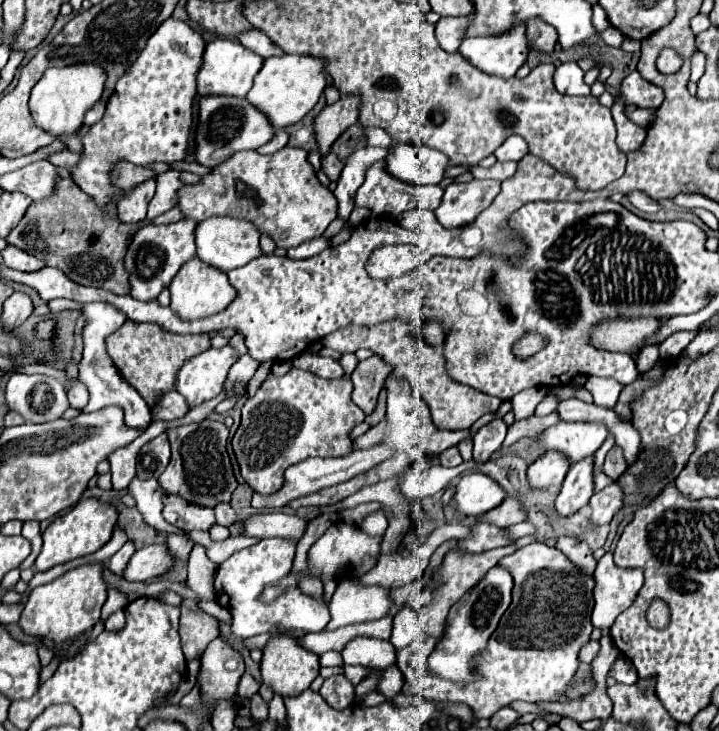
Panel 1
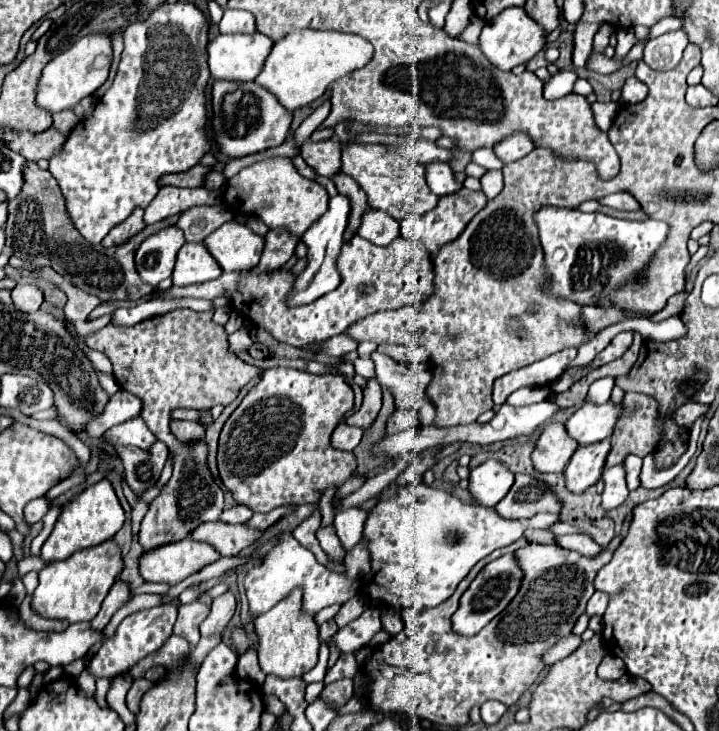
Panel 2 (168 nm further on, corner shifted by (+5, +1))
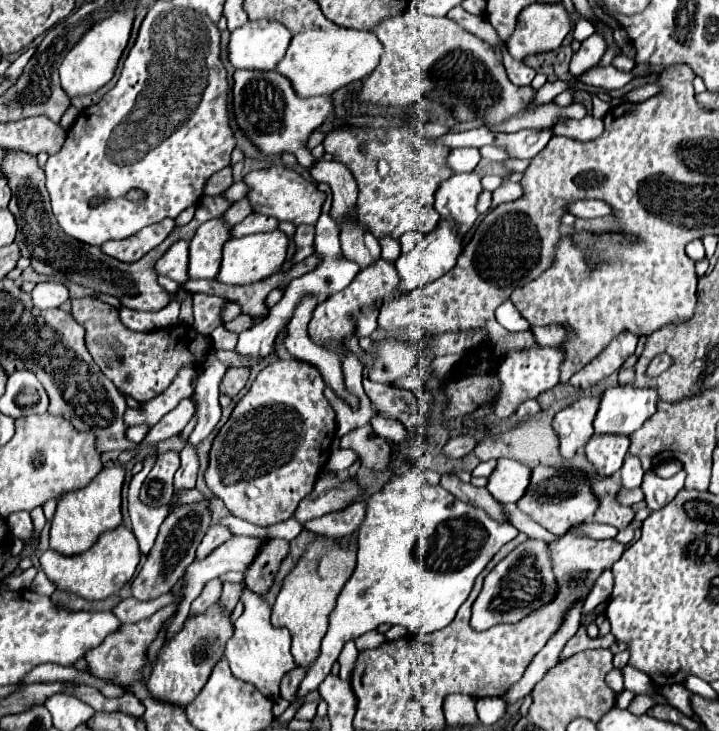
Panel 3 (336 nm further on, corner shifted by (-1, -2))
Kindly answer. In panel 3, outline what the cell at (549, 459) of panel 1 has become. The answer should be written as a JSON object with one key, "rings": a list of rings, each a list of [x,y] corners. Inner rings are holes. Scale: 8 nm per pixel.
{"rings":[[[600,395],[580,397],[554,417],[554,431],[560,439],[562,457],[574,457],[576,449],[584,447],[594,435],[594,417],[600,405]]]}

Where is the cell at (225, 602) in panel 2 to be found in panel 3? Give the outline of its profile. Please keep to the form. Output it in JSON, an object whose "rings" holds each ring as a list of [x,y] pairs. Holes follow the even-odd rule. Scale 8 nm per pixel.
{"rings":[[[228,581],[224,583],[224,591],[222,591],[220,601],[222,601],[222,607],[224,607],[226,611],[232,611],[232,609],[234,609],[234,605],[238,603],[244,587],[246,587],[244,583],[228,583]]]}

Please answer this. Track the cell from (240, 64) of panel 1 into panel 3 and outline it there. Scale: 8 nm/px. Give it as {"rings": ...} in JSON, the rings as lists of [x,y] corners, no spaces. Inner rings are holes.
{"rings":[[[248,21],[232,33],[228,57],[236,69],[272,71],[284,57],[290,39],[290,29],[280,21]]]}

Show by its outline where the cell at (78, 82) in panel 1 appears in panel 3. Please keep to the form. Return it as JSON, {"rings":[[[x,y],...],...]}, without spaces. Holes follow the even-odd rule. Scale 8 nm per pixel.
{"rings":[[[132,9],[132,11],[124,11],[124,13],[114,13],[114,15],[98,21],[68,51],[68,55],[64,57],[64,61],[60,65],[60,81],[62,81],[62,89],[70,97],[90,95],[90,93],[98,91],[100,87],[104,87],[114,77],[116,65],[118,65],[122,51],[126,49],[126,43],[130,37],[134,17],[136,17],[136,11]]]}

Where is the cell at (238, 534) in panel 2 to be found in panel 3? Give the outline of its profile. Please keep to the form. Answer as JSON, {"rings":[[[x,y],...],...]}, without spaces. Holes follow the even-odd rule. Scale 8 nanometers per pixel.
{"rings":[[[270,539],[266,547],[258,553],[258,559],[254,559],[252,567],[246,571],[246,587],[256,595],[266,595],[274,583],[274,575],[282,563],[282,559],[288,555],[290,543],[284,539]]]}

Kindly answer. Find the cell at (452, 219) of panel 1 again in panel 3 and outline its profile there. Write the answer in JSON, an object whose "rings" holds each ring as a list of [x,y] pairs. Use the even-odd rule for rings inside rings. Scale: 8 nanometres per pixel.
{"rings":[[[440,223],[410,253],[404,253],[398,257],[396,271],[398,271],[400,283],[396,287],[396,293],[410,293],[418,287],[424,287],[440,279],[444,273],[448,273],[456,265],[456,259],[460,253],[462,253],[462,239],[454,239],[454,231],[450,231],[450,223]]]}

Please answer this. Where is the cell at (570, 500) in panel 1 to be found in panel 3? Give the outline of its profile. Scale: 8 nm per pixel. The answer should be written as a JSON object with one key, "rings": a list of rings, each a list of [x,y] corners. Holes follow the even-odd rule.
{"rings":[[[606,433],[606,435],[592,435],[592,439],[586,443],[586,457],[592,461],[602,475],[614,475],[628,455],[630,437],[618,435],[618,433]]]}

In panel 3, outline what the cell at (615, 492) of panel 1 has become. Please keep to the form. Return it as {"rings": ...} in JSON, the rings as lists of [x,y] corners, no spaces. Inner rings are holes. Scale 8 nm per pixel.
{"rings":[[[628,455],[626,461],[624,461],[624,467],[622,467],[624,489],[636,489],[636,487],[640,487],[642,477],[644,477],[644,469],[640,465],[640,459],[634,457],[634,455]]]}

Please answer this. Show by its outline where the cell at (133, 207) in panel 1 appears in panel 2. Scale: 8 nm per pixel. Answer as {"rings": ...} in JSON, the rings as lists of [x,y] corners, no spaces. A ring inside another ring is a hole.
{"rings":[[[134,208],[134,212],[124,220],[120,222],[118,226],[114,226],[106,238],[102,240],[104,246],[116,246],[116,244],[124,244],[124,240],[128,240],[130,236],[134,236],[136,232],[140,232],[140,228],[144,228],[144,220],[142,220],[142,214],[144,210],[142,208]]]}

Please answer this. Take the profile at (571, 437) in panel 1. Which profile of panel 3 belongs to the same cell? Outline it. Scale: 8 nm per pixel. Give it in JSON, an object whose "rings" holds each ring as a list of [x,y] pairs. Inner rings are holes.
{"rings":[[[616,385],[606,389],[594,419],[596,433],[630,435],[656,413],[658,391],[654,387],[638,389],[634,385]]]}

